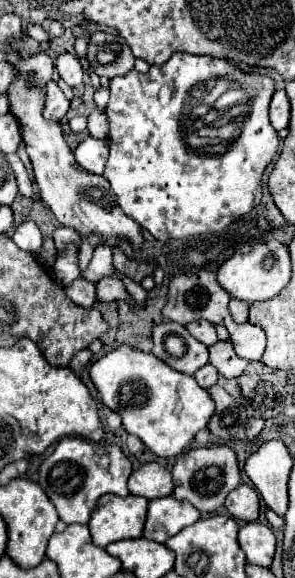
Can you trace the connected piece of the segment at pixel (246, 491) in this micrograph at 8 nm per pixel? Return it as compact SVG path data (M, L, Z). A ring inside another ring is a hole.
M240 485L236 487L236 491L228 495L226 509L236 521L244 521L244 523L258 521L258 513L260 513L258 493L250 485Z

